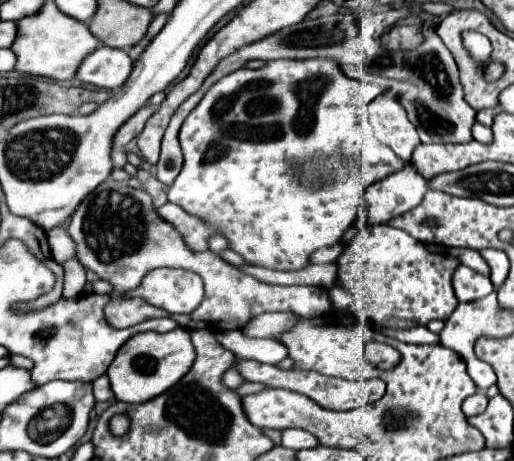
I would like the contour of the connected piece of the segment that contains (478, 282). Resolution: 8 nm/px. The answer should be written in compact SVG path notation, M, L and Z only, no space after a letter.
M458 266L454 270L452 288L454 288L458 302L472 302L472 300L484 298L494 291L494 285L489 277L468 266Z

